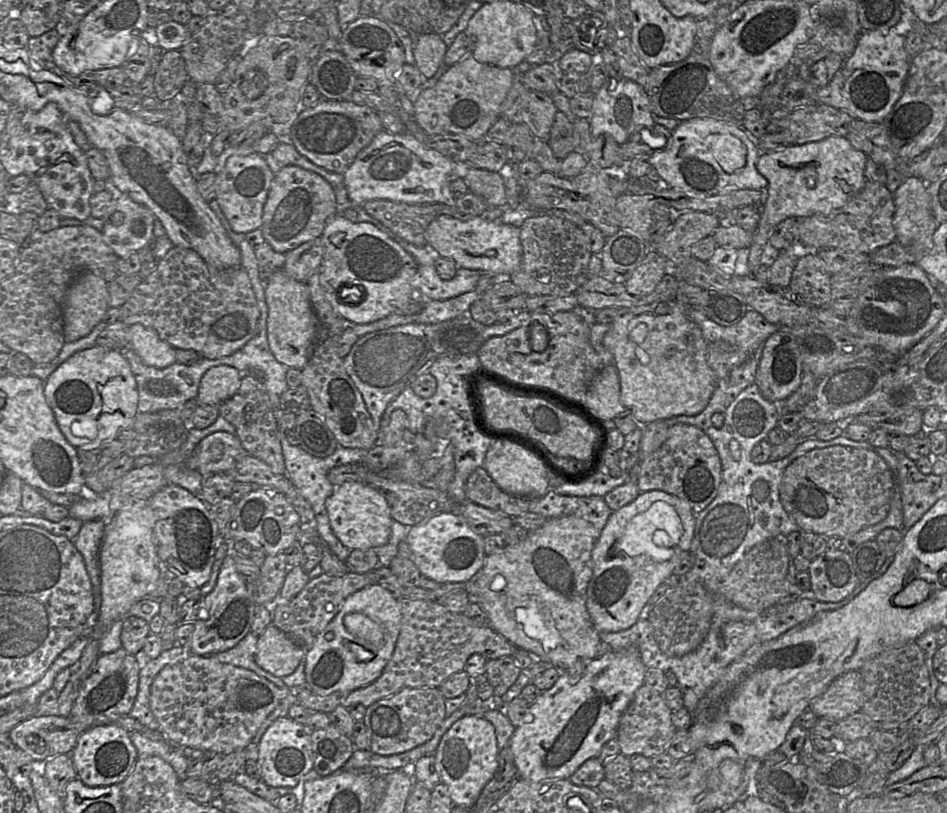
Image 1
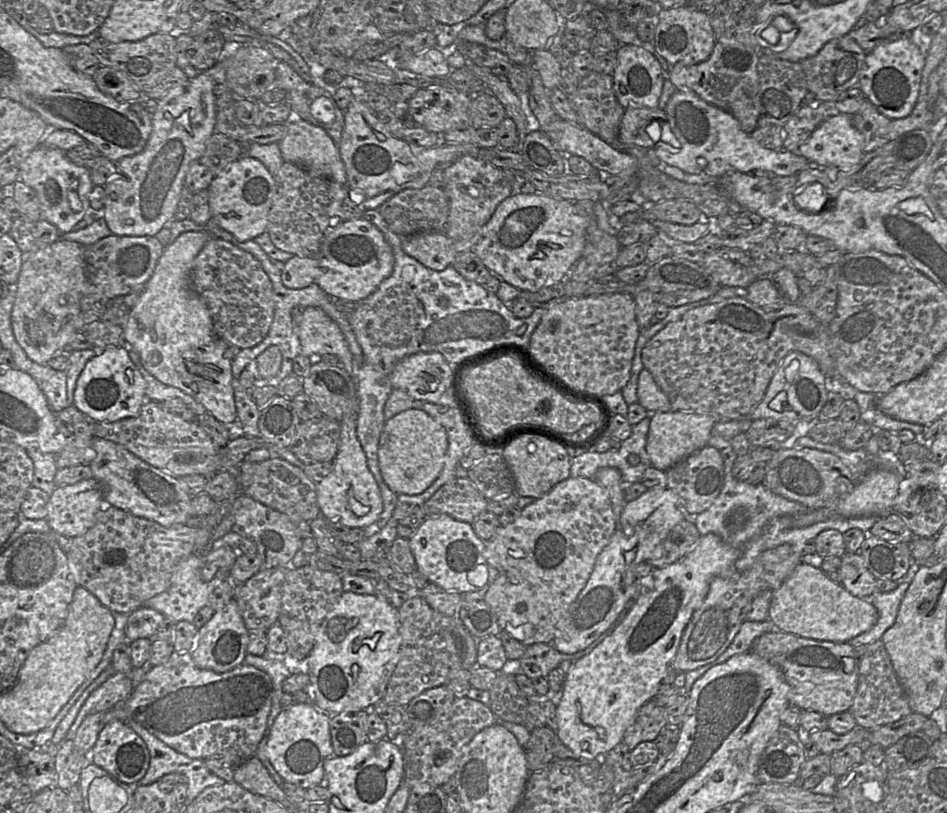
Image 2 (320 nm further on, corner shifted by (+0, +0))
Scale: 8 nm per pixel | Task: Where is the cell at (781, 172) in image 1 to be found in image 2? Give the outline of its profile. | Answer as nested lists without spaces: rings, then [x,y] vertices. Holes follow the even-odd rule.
[[[843,113],[826,118],[797,150],[819,167],[850,169],[863,157],[863,135]]]

